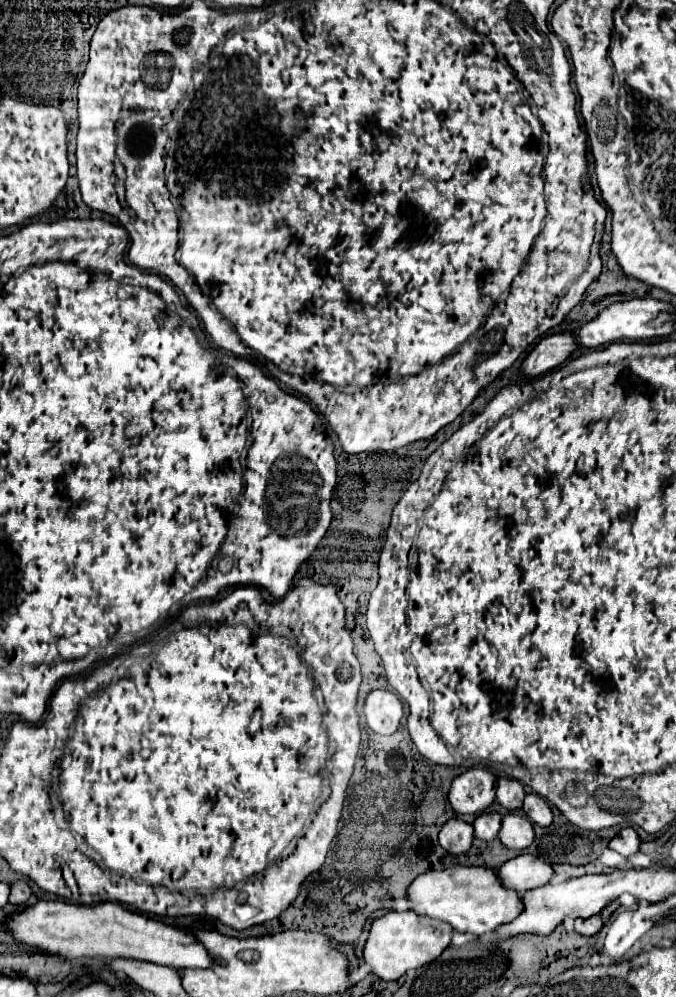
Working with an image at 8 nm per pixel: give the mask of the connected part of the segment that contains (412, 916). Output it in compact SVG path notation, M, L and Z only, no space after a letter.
M390 911L372 923L368 941L364 945L364 959L372 967L374 975L384 981L394 981L400 979L408 969L418 969L424 963L440 957L442 951L450 945L452 933L454 929L446 921L422 917L414 911Z

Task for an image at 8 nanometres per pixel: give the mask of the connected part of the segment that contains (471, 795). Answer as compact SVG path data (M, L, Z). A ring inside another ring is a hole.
M468 769L454 779L448 799L458 813L480 813L496 799L496 777L486 769Z

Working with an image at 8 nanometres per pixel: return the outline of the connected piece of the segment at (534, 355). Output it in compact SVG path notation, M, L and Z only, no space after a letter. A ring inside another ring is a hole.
M560 333L560 335L548 335L544 337L534 351L526 357L522 365L522 373L528 377L536 377L542 373L548 373L562 365L580 345L576 343L574 333Z

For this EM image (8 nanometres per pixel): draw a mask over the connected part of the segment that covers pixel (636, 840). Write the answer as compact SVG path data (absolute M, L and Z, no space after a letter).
M632 827L622 829L622 831L610 841L610 849L618 851L618 853L624 855L624 857L634 855L634 853L638 851L638 847L640 847L640 837L638 837L638 833L636 833Z

